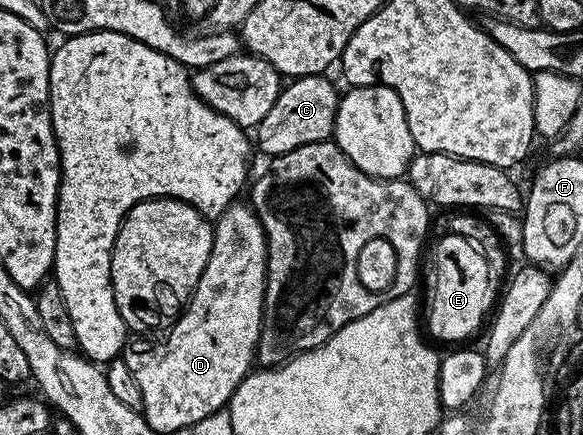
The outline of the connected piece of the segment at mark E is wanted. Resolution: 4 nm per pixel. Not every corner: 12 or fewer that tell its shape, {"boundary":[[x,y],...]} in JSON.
{"boundary":[[449,232],[434,246],[430,334],[462,344],[496,302],[488,260]]}

